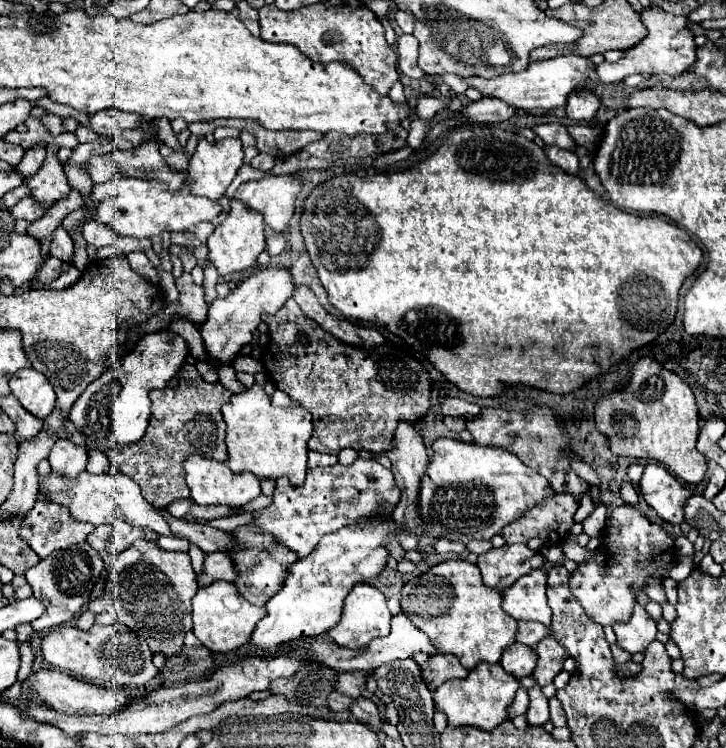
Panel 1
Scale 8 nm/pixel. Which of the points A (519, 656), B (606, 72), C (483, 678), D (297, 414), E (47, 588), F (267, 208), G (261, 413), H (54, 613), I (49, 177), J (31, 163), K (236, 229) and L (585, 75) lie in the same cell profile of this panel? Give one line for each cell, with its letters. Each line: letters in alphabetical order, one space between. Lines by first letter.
A
B
C
D G
E H
F
I
J
K
L

